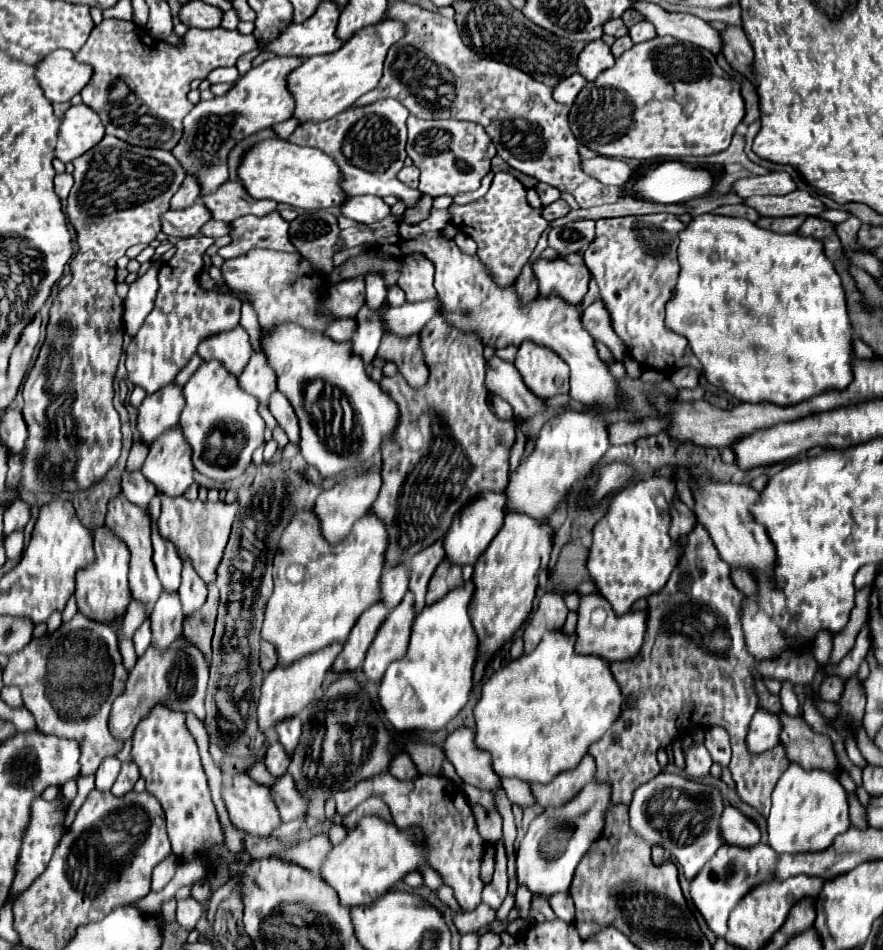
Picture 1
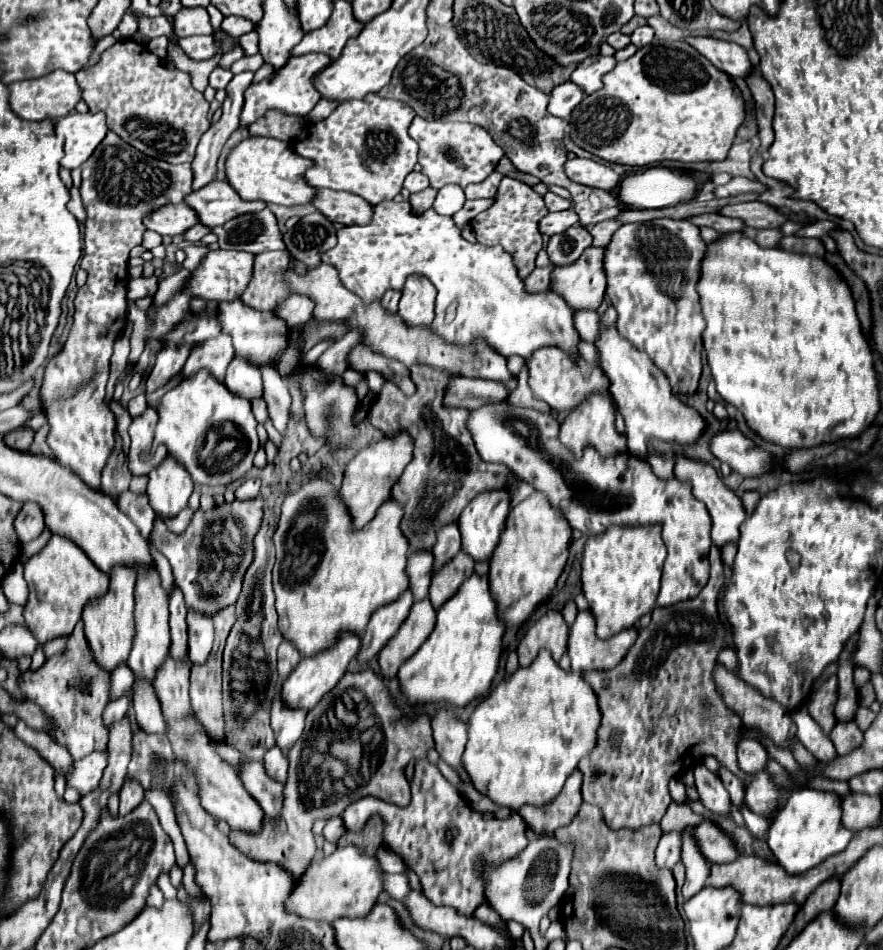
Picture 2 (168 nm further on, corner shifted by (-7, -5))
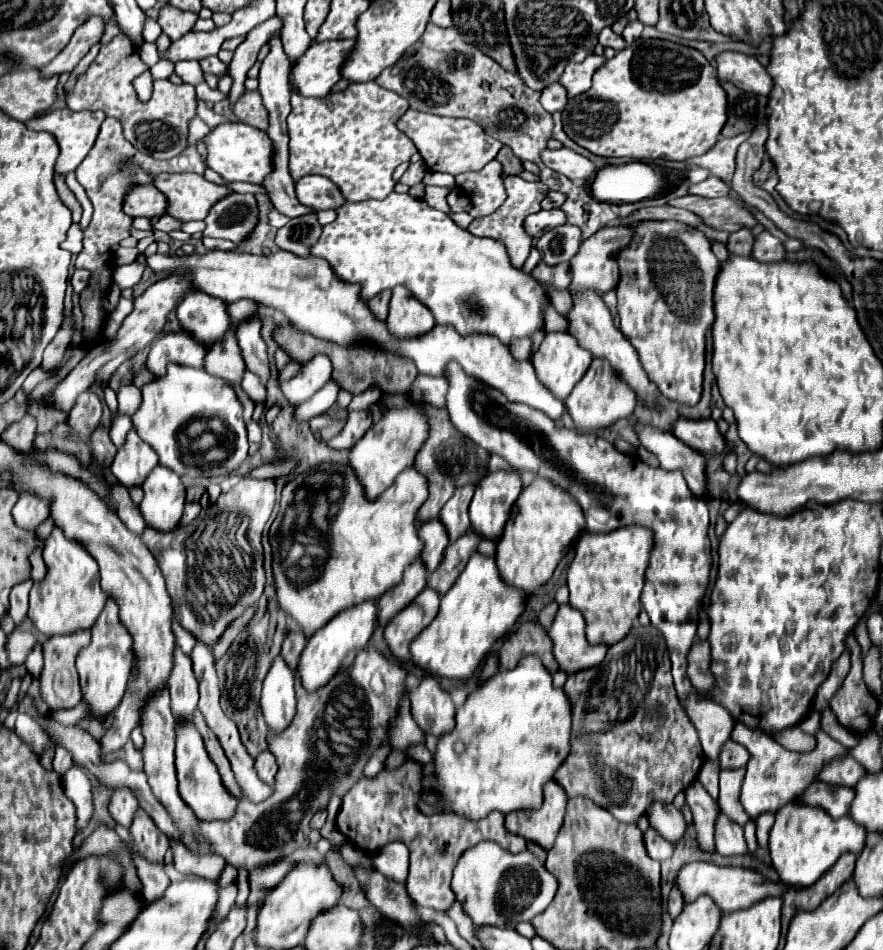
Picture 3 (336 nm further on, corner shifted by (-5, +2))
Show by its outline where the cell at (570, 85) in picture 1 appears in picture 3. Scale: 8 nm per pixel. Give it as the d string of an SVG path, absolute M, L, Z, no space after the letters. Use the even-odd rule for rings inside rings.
M558 83L548 85L548 89L544 89L542 97L540 97L540 103L548 113L562 111L566 107L566 101L568 101L568 97L564 95L564 87L560 87Z

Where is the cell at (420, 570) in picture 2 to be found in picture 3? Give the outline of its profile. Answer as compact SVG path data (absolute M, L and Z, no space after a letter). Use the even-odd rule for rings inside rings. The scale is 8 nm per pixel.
M438 517L422 523L420 525L420 539L424 541L422 561L424 561L424 565L428 565L428 573L432 573L440 565L444 551L450 543L444 523Z

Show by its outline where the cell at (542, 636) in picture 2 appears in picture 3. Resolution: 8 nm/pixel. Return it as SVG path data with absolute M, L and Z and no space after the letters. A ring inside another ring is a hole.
M522 623L500 647L498 665L500 669L512 669L526 655L538 655L550 673L558 671L552 657L552 641L538 623Z

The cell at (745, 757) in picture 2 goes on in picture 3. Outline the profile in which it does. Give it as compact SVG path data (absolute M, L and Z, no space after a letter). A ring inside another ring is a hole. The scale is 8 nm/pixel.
M728 739L720 749L720 767L736 769L736 767L744 767L746 763L748 763L748 751L742 745Z

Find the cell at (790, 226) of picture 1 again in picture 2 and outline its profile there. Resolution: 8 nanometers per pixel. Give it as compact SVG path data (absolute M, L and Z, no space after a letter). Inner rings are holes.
M746 228L746 230L742 230L746 236L750 236L752 240L756 240L762 248L774 248L774 246L778 246L780 244L780 240L784 238L784 234L782 234L782 230L778 230L778 228L766 228L766 230L758 230L758 228Z

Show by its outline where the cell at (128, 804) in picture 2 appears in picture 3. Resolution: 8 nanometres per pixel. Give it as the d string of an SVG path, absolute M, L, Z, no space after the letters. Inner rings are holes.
M118 789L112 793L110 803L108 803L108 813L112 815L112 819L118 825L128 829L132 825L136 809L138 809L136 797L132 797L132 793L128 793L128 789Z

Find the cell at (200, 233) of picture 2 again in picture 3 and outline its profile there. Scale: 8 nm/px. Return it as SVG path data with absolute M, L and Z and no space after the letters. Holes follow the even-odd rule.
M164 215L164 217L160 217L156 223L152 223L152 231L154 229L158 229L158 231L164 231L164 233L168 233L170 229L180 229L180 221L178 219L174 219L174 217L170 217L170 215Z

